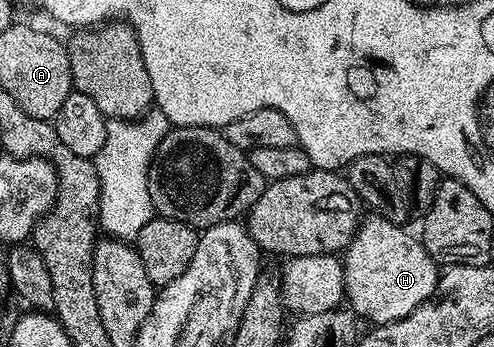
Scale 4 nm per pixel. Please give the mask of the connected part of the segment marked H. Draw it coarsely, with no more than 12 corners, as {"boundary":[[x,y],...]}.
{"boundary":[[364,215],[341,256],[372,325],[436,295],[440,265],[402,223]]}

